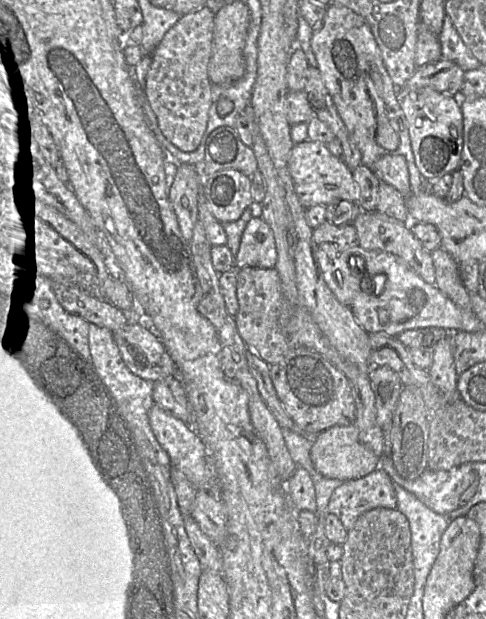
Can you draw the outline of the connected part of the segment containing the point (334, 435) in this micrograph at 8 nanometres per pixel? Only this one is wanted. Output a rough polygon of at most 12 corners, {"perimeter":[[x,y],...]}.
{"perimeter":[[355,423],[313,438],[319,474],[344,482],[378,469]]}

